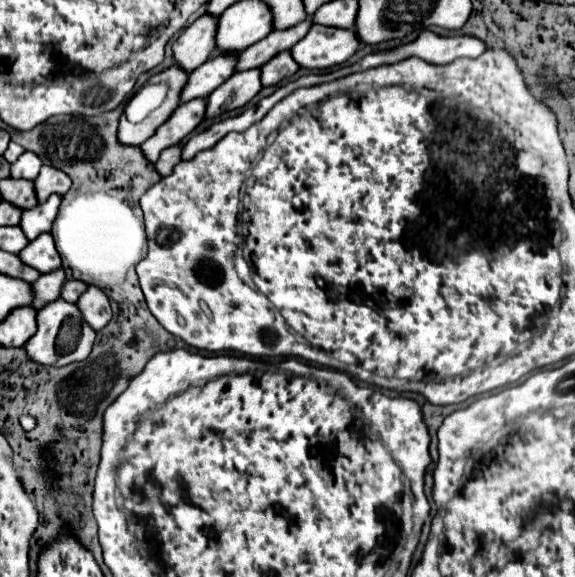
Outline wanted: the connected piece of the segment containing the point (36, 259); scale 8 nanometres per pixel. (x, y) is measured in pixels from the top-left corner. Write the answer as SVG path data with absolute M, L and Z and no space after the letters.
M51 234L39 236L37 240L29 242L19 252L19 258L21 258L23 264L35 268L41 274L49 274L49 272L55 272L55 270L61 268L61 258L59 258L59 252L53 244Z

